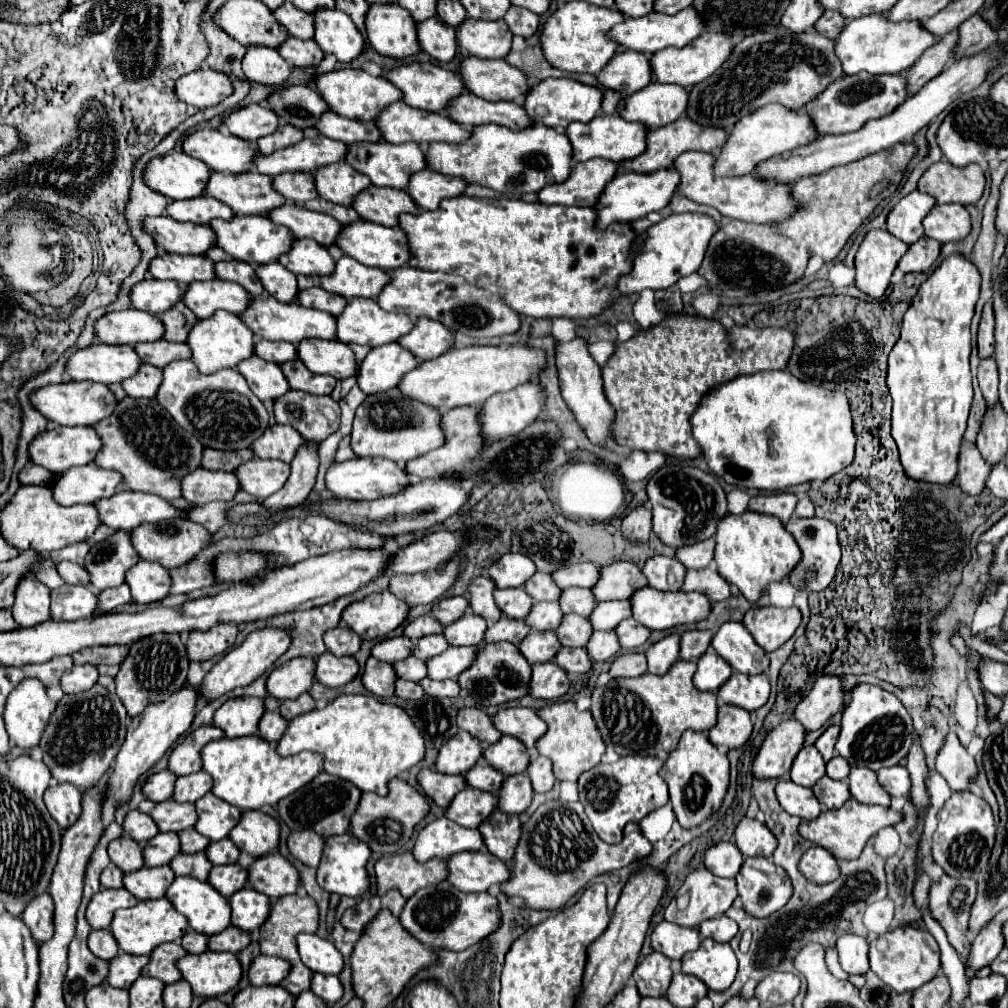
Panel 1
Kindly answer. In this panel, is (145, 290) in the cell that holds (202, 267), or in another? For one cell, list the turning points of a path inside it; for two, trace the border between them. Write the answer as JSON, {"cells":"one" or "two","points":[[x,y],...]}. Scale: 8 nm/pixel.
{"cells":"two","points":[[153,278],[157,280],[175,281],[178,282],[178,285],[180,285],[180,287],[184,288]]}

